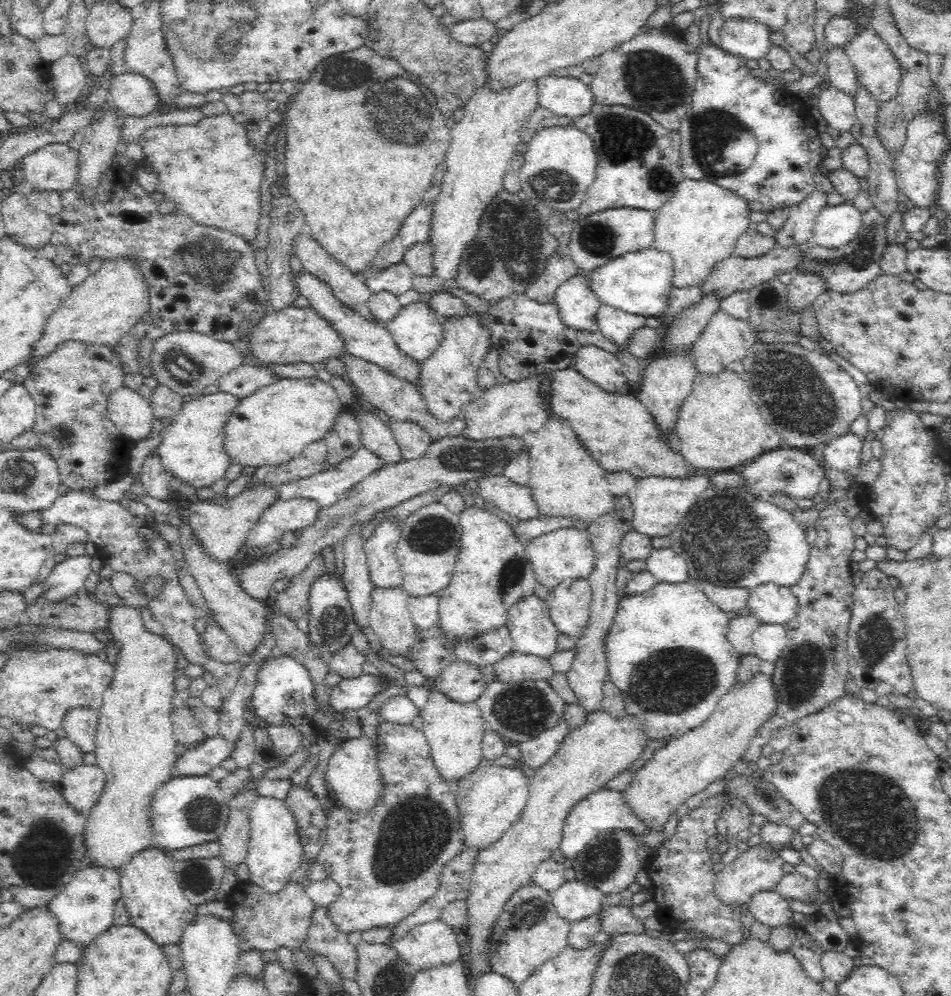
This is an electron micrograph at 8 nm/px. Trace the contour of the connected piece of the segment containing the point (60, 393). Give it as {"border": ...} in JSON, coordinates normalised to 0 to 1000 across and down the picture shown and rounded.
{"border":[[[75,341],[64,343],[59,350],[38,363],[24,387],[37,404],[38,416],[34,431],[40,437],[41,448],[53,453],[53,457],[59,461],[63,484],[76,492],[84,492],[99,491],[113,482],[123,481],[122,478],[127,476],[128,468],[135,464],[137,453],[143,447],[143,443],[130,439],[119,427],[111,412],[114,398],[131,389],[131,374],[128,372],[130,364],[126,355],[111,346]]]}

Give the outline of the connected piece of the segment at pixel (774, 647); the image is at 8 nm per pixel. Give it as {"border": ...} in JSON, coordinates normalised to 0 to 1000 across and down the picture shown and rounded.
{"border":[[[800,626],[791,637],[792,656],[801,663],[816,666],[822,652],[829,647],[825,629]]]}

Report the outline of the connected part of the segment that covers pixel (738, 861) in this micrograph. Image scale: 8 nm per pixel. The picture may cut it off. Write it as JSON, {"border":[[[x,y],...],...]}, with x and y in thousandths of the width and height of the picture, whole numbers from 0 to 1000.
{"border":[[[799,845],[791,851],[787,851],[784,855],[776,856],[770,866],[762,868],[760,873],[752,877],[752,894],[755,902],[761,907],[772,910],[772,912],[780,912],[780,908],[784,911],[785,906],[796,894],[815,894],[817,886],[824,880],[822,873],[822,859],[820,854],[816,853],[814,847],[808,845]]]}

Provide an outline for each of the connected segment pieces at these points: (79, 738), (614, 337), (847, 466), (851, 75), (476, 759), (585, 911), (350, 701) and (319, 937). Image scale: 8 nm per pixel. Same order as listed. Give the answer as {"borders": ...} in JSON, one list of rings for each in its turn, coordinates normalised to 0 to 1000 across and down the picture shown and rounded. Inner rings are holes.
{"borders":[[[[82,710],[70,713],[65,720],[64,730],[69,741],[84,755],[100,755],[104,716],[101,712]]],[[[632,306],[627,315],[627,325],[639,341],[658,348],[660,339],[679,327],[679,318],[660,315],[641,306]]],[[[894,434],[873,442],[861,453],[873,470],[900,476],[906,464],[906,445],[906,441]]],[[[869,44],[869,66],[871,66],[871,80],[875,86],[892,92],[897,98],[900,96],[902,80],[896,63],[886,47]]],[[[452,693],[450,705],[444,711],[441,719],[445,728],[442,733],[447,737],[452,748],[452,759],[465,782],[482,781],[484,783],[489,777],[497,774],[508,766],[508,755],[506,747],[513,728],[507,719],[507,714],[501,704],[478,705],[465,695]]],[[[610,883],[593,885],[578,897],[587,919],[599,926],[614,924],[629,916],[633,912],[633,903],[636,902],[629,891]]],[[[383,675],[376,681],[360,682],[345,699],[345,708],[354,717],[364,717],[386,710],[400,695],[407,691],[395,678]]],[[[332,911],[321,943],[324,955],[334,955],[343,960],[358,982],[373,984],[375,976],[375,954],[368,948],[366,939],[349,925],[345,911]]]]}

